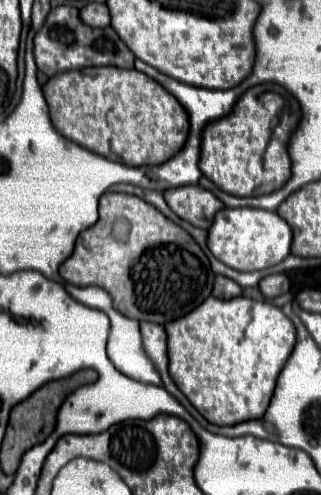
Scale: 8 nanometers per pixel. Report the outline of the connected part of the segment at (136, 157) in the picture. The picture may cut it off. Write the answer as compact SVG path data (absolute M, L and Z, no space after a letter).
M87 67L81 71L65 71L51 77L43 87L45 99L49 103L51 121L55 129L67 139L79 143L81 147L117 163L131 167L139 165L161 165L175 157L187 137L189 137L189 117L183 105L167 93L163 85L147 77L137 69L119 69L119 67Z

